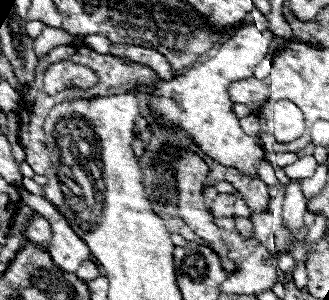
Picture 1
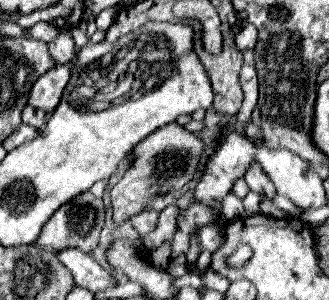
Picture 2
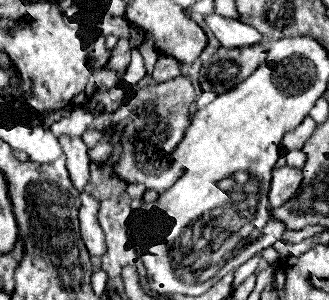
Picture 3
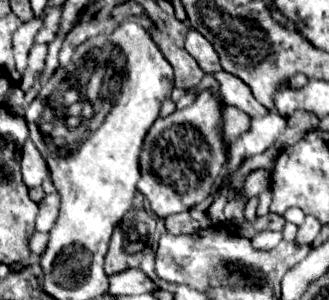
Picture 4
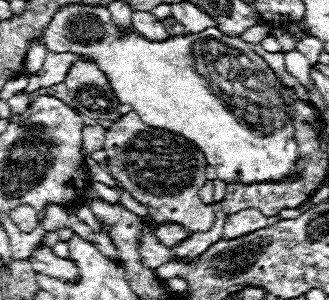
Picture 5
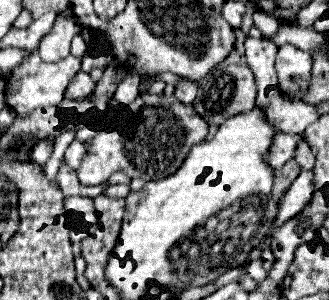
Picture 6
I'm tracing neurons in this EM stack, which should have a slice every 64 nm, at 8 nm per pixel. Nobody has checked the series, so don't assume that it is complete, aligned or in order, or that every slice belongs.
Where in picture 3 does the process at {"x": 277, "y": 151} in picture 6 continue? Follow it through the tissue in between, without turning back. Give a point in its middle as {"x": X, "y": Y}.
{"x": 303, "y": 133}

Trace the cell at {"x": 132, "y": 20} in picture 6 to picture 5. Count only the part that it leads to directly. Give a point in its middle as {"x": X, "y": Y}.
{"x": 42, "y": 157}

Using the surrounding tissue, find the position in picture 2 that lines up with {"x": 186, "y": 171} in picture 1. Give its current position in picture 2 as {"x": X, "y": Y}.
{"x": 161, "y": 170}

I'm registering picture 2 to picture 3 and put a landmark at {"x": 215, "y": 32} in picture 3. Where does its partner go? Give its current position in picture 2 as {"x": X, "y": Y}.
{"x": 90, "y": 263}

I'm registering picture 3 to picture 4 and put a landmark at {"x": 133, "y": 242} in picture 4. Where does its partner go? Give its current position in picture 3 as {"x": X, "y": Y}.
{"x": 222, "y": 72}

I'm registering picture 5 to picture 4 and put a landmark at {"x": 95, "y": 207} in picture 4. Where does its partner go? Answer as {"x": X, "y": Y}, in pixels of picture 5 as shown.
{"x": 129, "y": 67}

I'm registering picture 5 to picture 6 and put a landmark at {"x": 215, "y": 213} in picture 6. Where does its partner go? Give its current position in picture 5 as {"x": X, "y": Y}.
{"x": 221, "y": 92}

